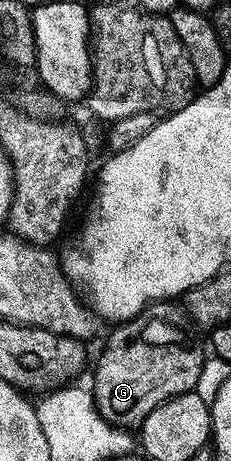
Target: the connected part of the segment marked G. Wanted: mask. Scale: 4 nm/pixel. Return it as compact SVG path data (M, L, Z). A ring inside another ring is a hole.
M168 301L145 305L140 314L113 329L100 353L96 378L90 383L96 409L109 424L138 427L163 401L197 388L204 373L204 349L181 306Z

